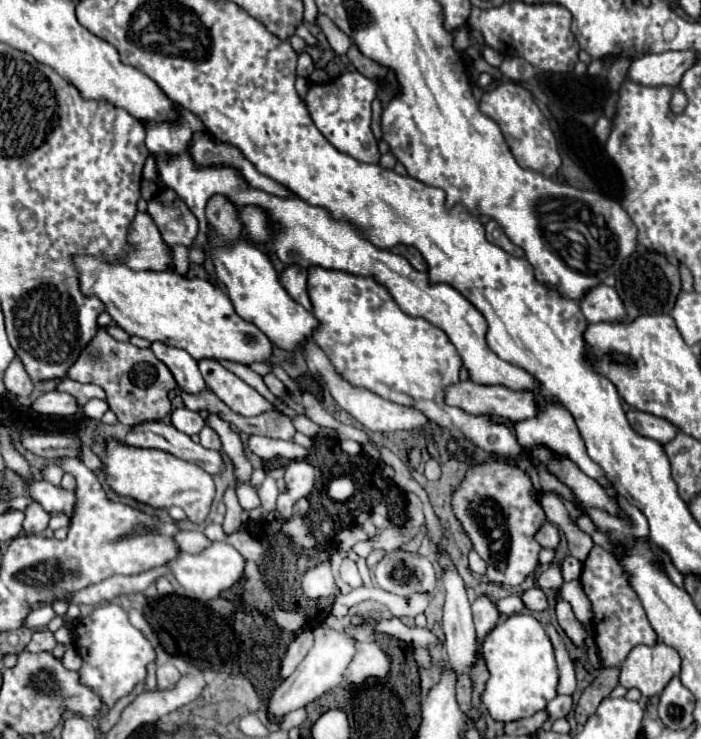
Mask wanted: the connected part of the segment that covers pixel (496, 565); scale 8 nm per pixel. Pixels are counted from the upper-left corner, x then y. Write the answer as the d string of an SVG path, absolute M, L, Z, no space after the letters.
M477 463L477 467L471 467L467 477L461 481L461 487L453 493L453 511L457 519L461 521L463 529L473 541L473 549L481 555L481 559L487 563L487 577L491 583L501 585L521 585L539 565L537 553L541 545L533 539L535 531L545 521L545 513L533 497L533 485L525 471L521 471L515 463Z

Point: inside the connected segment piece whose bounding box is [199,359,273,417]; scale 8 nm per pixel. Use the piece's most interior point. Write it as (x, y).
(234, 392)

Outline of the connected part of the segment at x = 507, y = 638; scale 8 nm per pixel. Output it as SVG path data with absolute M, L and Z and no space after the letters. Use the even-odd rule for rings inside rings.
M515 613L499 621L483 639L481 657L485 659L489 671L481 703L495 721L511 723L531 717L545 709L551 699L555 699L559 673L553 647L541 623L529 613Z

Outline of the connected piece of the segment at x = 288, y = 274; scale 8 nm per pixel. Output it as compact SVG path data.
M289 265L285 267L285 271L281 273L281 283L283 287L287 289L287 293L297 301L301 303L307 311L311 311L311 301L309 301L309 295L307 295L307 271L299 265Z

